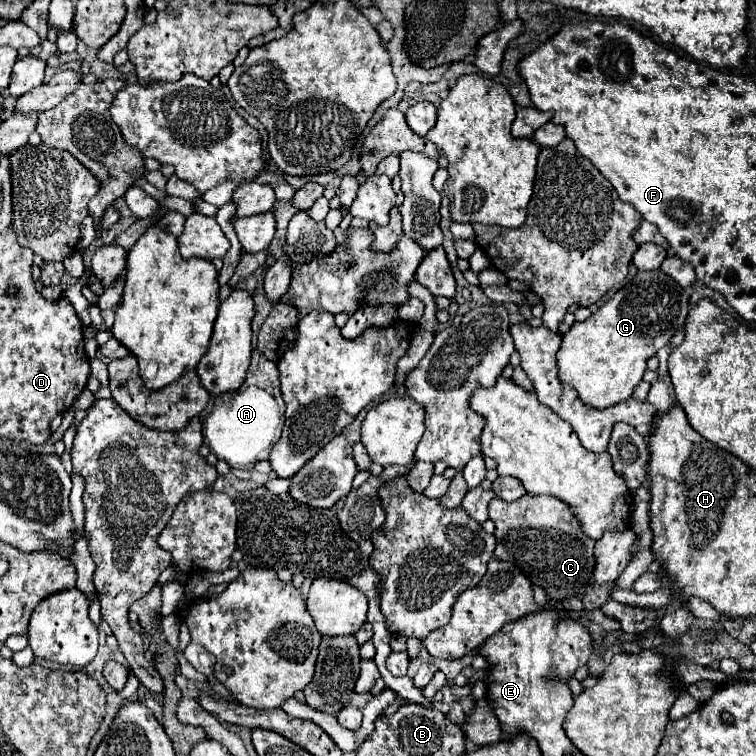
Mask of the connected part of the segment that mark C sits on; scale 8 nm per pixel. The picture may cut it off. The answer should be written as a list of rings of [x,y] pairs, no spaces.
[[[525,495],[513,503],[493,499],[489,503],[489,519],[495,523],[495,557],[517,565],[533,585],[545,589],[553,603],[561,605],[569,601],[583,585],[591,583],[595,567],[595,541],[583,533],[569,503],[557,497],[533,495]]]

